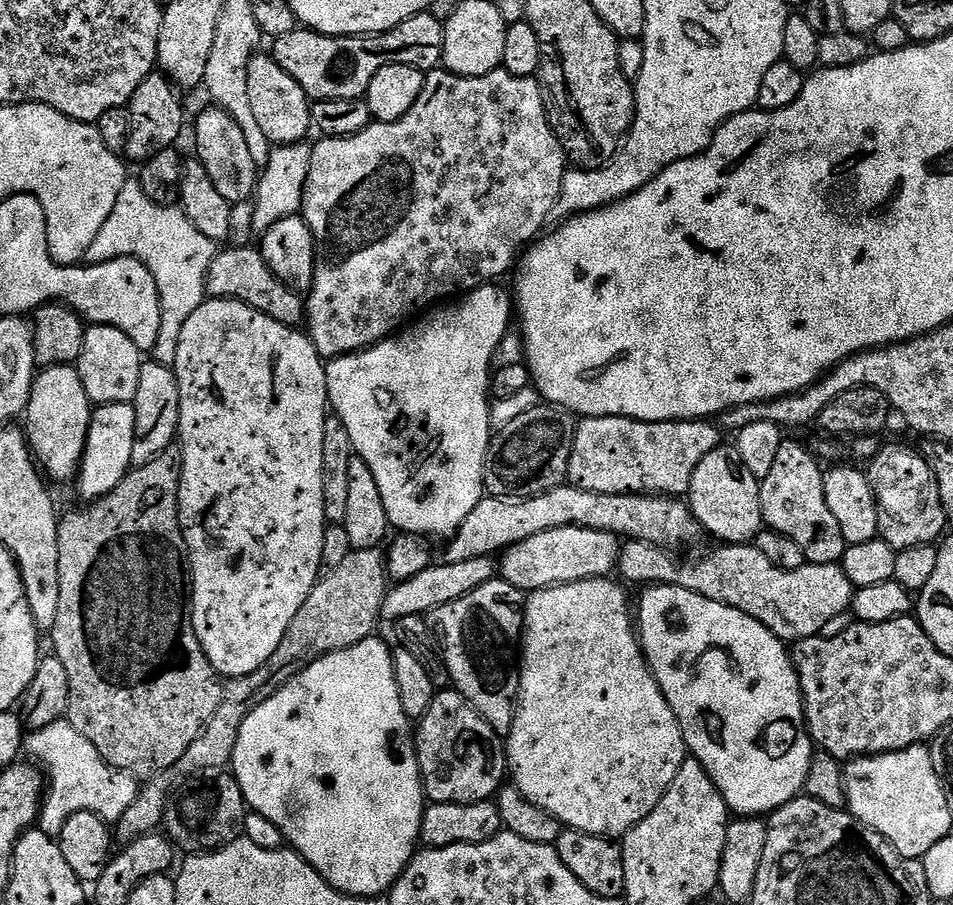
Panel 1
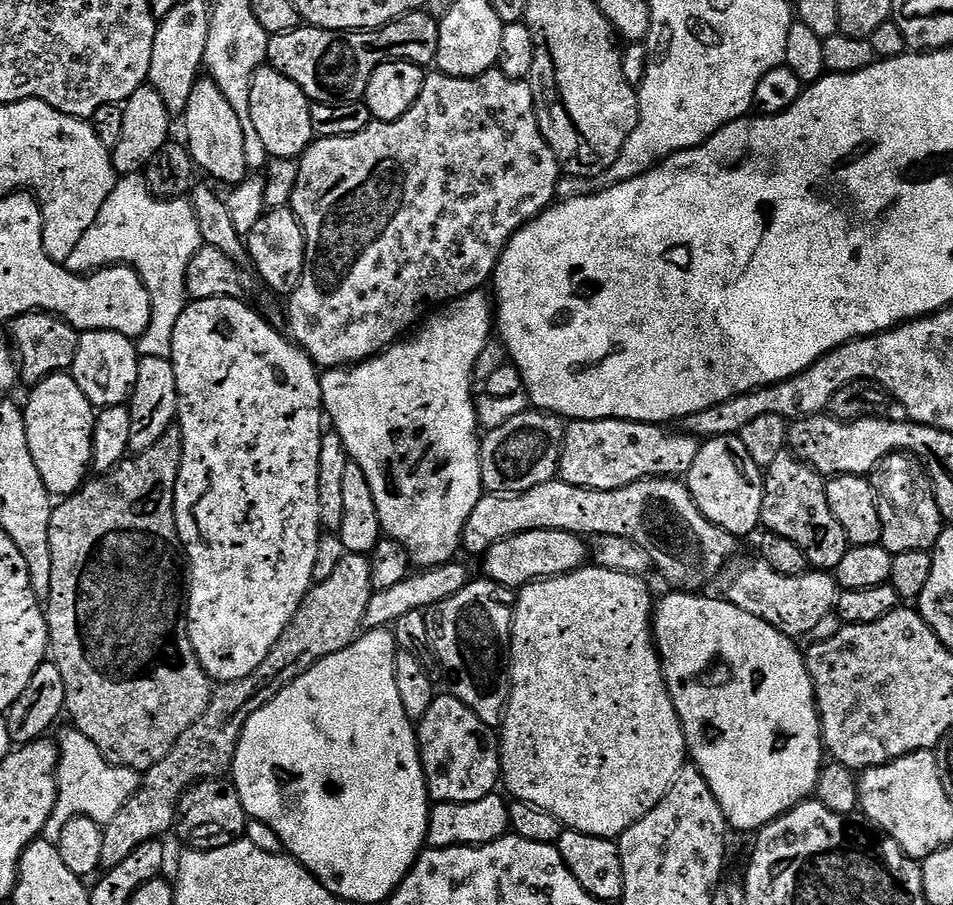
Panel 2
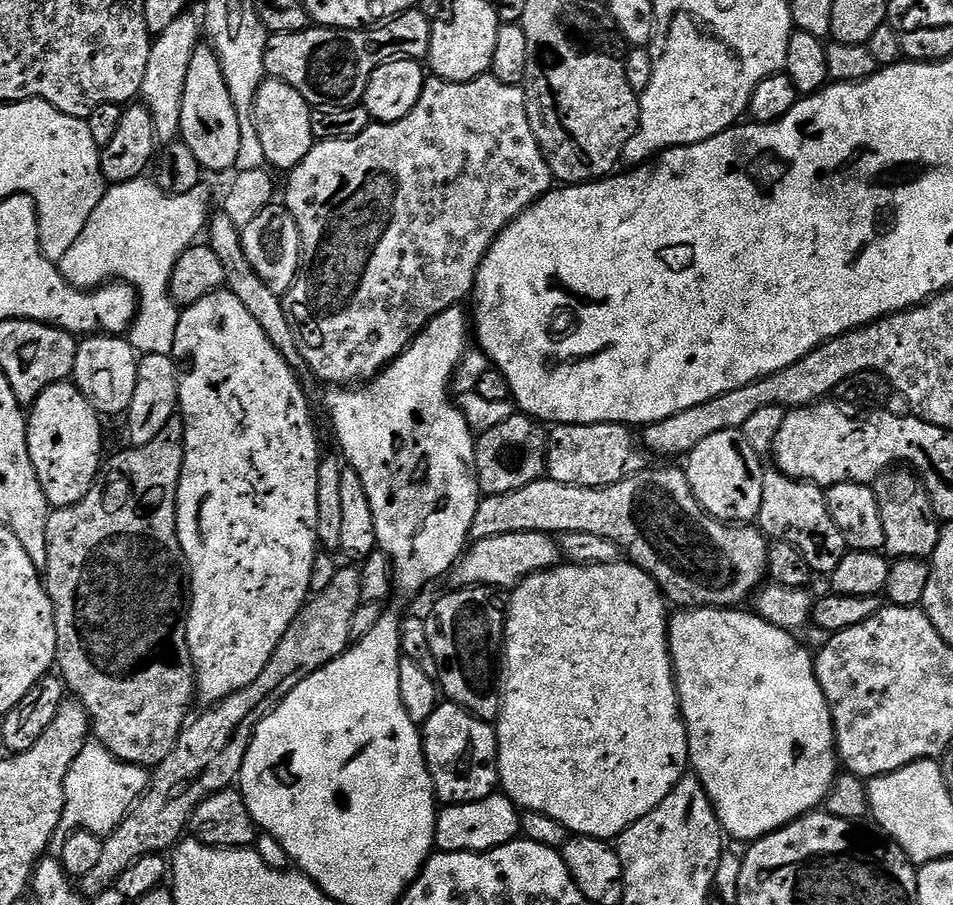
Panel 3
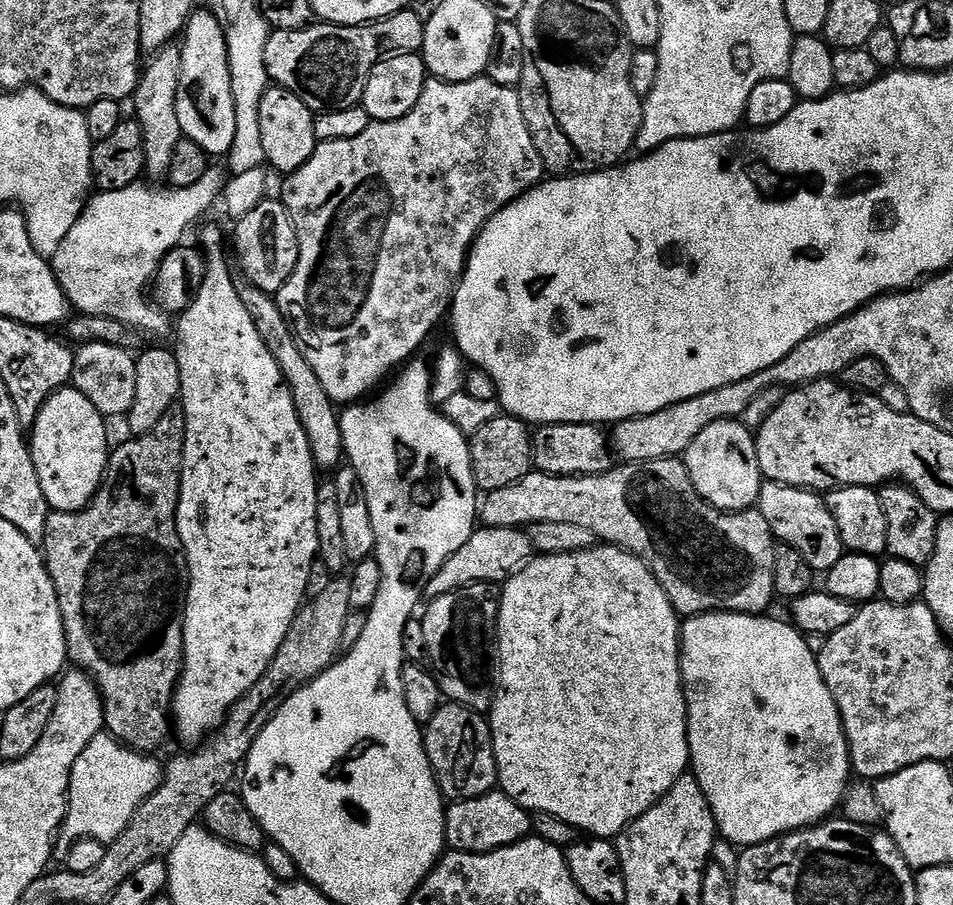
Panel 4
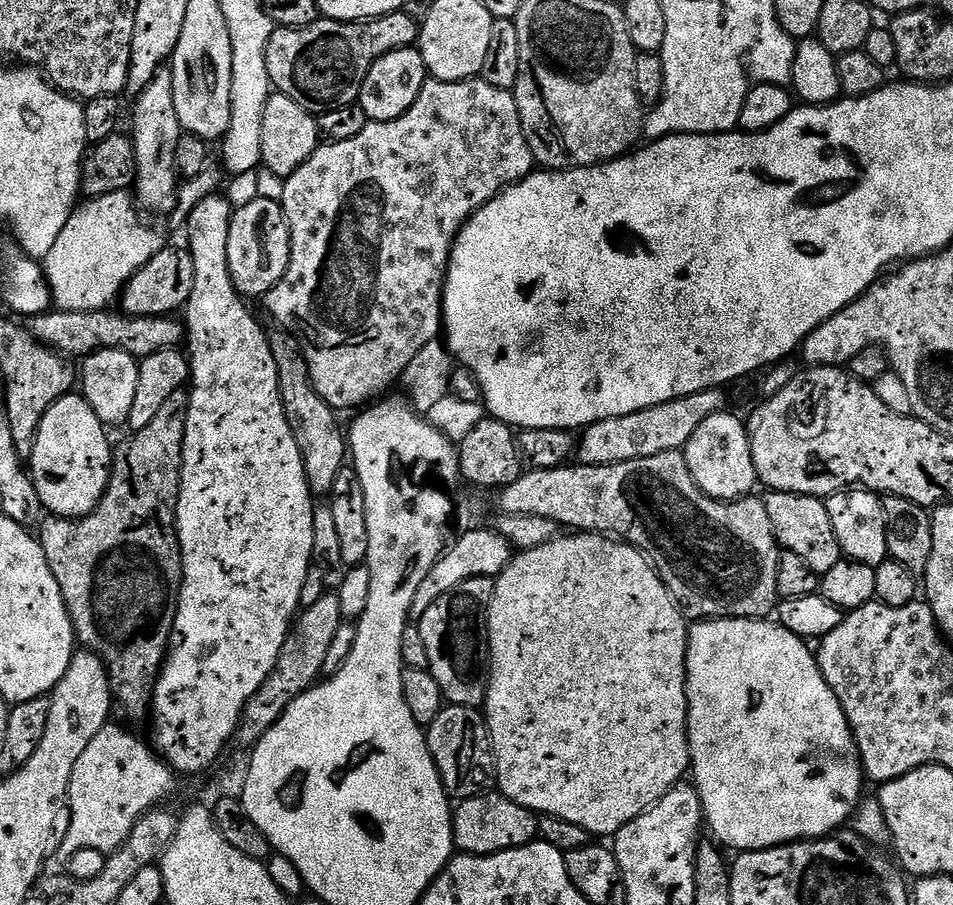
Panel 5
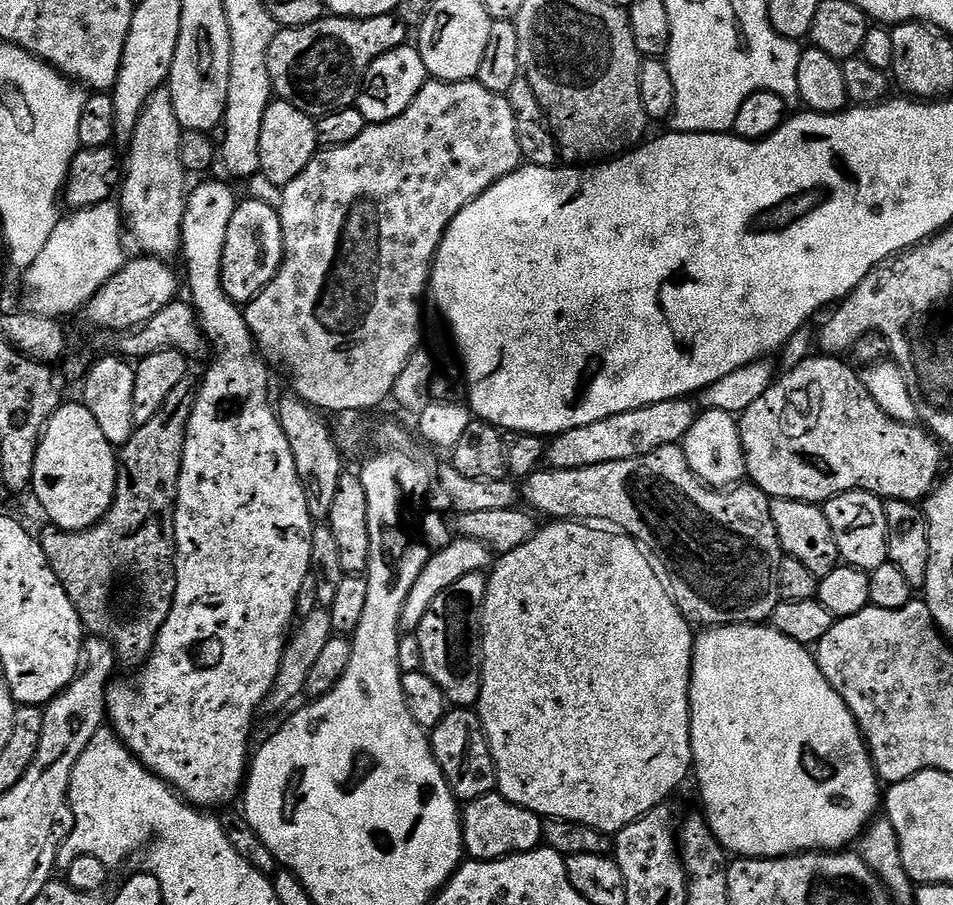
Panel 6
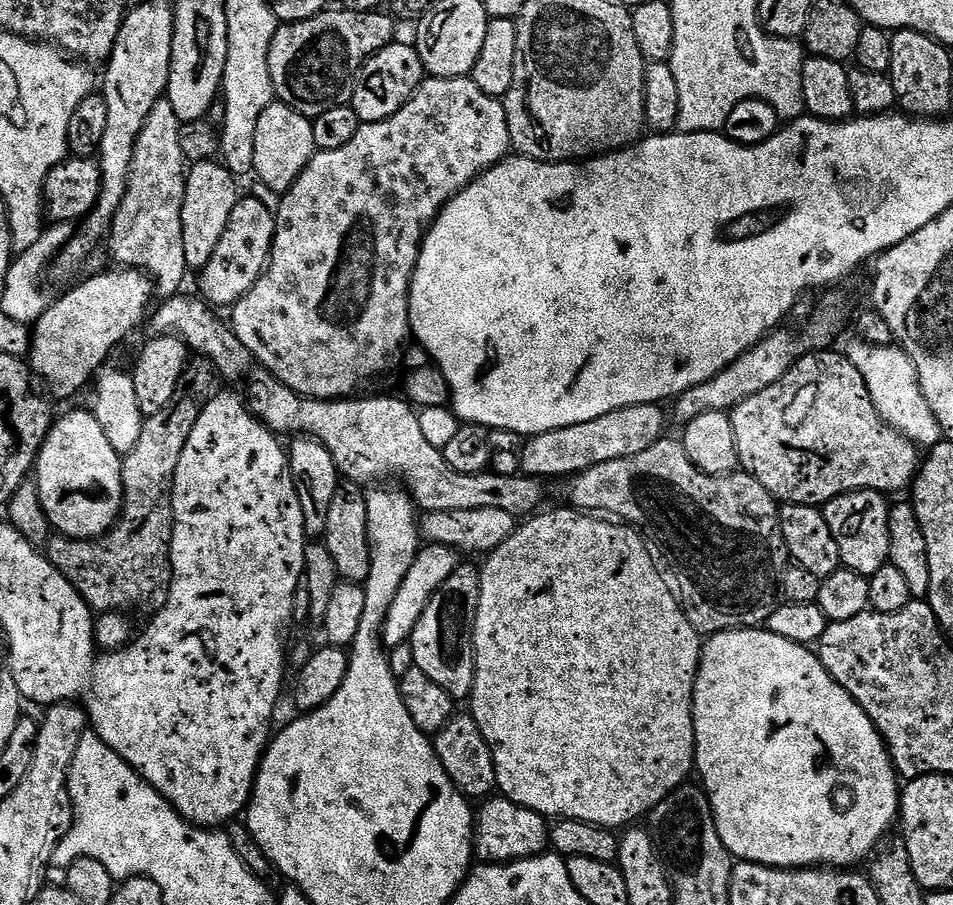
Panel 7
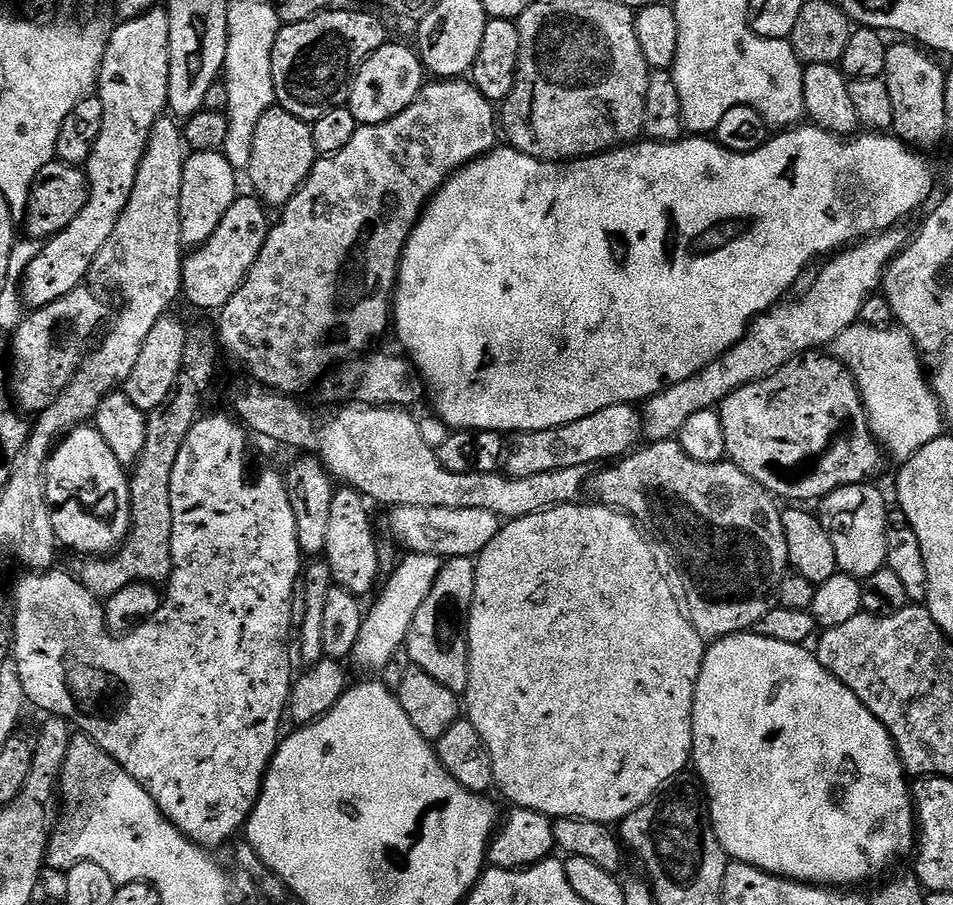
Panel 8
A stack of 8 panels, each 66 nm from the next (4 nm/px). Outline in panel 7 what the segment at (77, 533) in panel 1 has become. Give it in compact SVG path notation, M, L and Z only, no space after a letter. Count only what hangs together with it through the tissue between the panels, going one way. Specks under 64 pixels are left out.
M203 358L189 359L188 364L182 370L182 378L178 378L178 387L174 389L174 394L170 397L170 402L166 402L166 406L162 406L162 410L158 410L158 414L154 414L145 419L144 425L142 426L142 434L138 437L138 442L134 446L134 450L126 453L122 460L124 505L120 508L120 517L116 520L116 525L109 532L96 537L95 540L72 540L68 536L59 534L49 535L46 541L46 555L48 560L68 579L70 586L74 586L74 590L78 590L78 594L87 602L93 613L124 612L125 610L132 610L128 608L137 608L140 612L155 614L159 612L161 606L166 602L166 598L170 594L170 586L172 585L172 483L174 482L174 474L178 470L178 462L182 458L182 450L186 446L186 438L190 438L190 430L194 430L194 422L198 422L198 414L202 414L202 410L214 395L212 383L215 380L218 380L218 373L209 360Z

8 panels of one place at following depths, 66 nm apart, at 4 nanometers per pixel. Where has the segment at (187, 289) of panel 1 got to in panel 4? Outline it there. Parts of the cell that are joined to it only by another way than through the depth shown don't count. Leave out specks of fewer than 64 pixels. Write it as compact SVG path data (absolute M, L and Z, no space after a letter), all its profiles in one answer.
M208 167L202 179L189 188L147 188L144 182L137 182L122 190L97 191L85 203L70 234L62 238L58 254L50 258L69 305L85 316L123 320L141 333L169 335L169 313L162 311L146 293L166 254L176 249L188 227L203 212L210 211L219 198L226 177L225 169L220 168Z

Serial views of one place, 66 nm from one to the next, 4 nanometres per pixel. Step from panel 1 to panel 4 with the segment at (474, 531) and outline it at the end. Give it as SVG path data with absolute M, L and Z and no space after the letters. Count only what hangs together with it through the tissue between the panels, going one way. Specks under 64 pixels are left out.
M673 458L670 460L647 460L641 464L621 463L613 466L609 472L603 472L597 476L551 476L538 471L529 472L526 478L519 480L514 486L502 486L502 490L494 490L483 497L478 508L478 520L485 528L519 528L542 522L571 522L577 526L586 526L590 534L596 536L597 541L608 546L615 546L629 552L631 556L636 556L643 564L658 578L662 590L670 598L670 602L676 607L677 613L681 617L705 616L708 612L741 612L747 616L758 616L769 611L772 600L776 596L774 586L774 550L778 543L772 535L770 526L766 523L766 518L762 518L759 510L749 510L746 512L723 512L714 506L707 504L694 490L694 482L690 482L690 474L686 470L683 459Z

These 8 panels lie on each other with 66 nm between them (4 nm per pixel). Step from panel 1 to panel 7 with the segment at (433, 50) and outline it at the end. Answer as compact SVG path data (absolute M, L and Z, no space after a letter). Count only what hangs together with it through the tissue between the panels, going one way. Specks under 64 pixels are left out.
M322 11L314 18L306 18L306 22L280 24L270 42L268 61L270 62L270 78L275 99L309 118L315 118L318 114L326 114L326 110L334 110L334 106L351 104L360 69L375 52L381 52L387 44L393 43L397 39L397 21L387 11L332 11Z

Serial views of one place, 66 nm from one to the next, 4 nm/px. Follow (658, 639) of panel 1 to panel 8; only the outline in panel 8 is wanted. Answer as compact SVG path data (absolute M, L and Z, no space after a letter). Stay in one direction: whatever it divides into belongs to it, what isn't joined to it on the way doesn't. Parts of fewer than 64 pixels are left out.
M755 630L709 643L694 694L691 763L694 768L696 764L696 772L700 775L698 780L706 793L708 810L712 813L712 825L724 851L733 861L761 868L772 876L817 886L860 886L856 884L866 883L868 876L882 875L895 860L903 856L911 857L917 847L918 816L914 811L910 780L892 736L842 681L820 665L807 647L774 642L774 638L762 638Z

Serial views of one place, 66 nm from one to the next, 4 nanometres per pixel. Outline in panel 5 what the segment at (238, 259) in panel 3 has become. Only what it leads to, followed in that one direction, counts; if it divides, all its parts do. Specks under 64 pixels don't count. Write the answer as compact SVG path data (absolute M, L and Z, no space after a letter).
M283 330L275 331L268 332L268 341L270 342L270 350L274 354L274 362L278 366L278 390L282 394L282 406L286 414L286 422L290 422L290 430L294 430L294 438L298 442L298 450L302 450L308 489L312 492L313 497L324 498L331 493L334 486L334 478L338 478L340 471L346 467L346 432L343 427L340 429L340 420L336 417L339 416L337 409L331 408L320 397L318 390L314 390L301 345L289 333Z

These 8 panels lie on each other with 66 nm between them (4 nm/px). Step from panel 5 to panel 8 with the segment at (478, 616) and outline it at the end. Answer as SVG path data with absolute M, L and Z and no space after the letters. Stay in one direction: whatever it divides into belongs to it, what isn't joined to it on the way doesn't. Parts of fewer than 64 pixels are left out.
M453 556L441 567L438 578L426 594L426 602L418 606L418 614L414 614L414 622L410 626L406 645L412 664L422 669L430 678L442 682L446 690L463 694L468 689L470 670L468 669L468 615L474 602L474 586L476 585L476 561L470 556Z

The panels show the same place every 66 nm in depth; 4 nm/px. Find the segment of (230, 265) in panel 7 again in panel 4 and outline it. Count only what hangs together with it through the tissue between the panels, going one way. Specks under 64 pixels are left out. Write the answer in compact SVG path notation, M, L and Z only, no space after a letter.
M266 198L250 214L235 221L236 237L231 237L230 244L236 247L236 260L240 263L243 279L249 280L258 290L278 293L282 286L294 274L298 266L298 238L294 222L286 210L283 199Z

